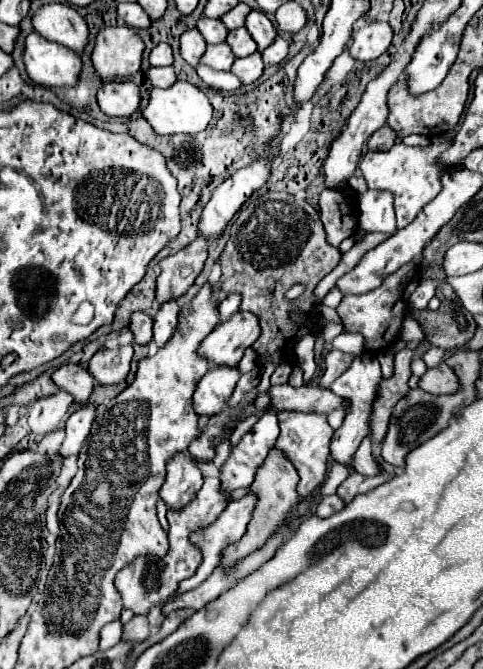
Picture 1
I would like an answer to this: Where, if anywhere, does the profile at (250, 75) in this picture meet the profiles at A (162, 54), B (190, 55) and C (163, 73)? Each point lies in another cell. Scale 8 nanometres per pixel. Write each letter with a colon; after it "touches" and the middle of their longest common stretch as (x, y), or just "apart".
A: apart
B: apart
C: apart

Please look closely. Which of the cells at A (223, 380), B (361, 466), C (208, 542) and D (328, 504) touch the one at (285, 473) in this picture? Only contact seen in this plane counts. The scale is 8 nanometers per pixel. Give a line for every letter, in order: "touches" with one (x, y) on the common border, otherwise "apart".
A: apart
B: apart
C: touches (245, 526)
D: apart

